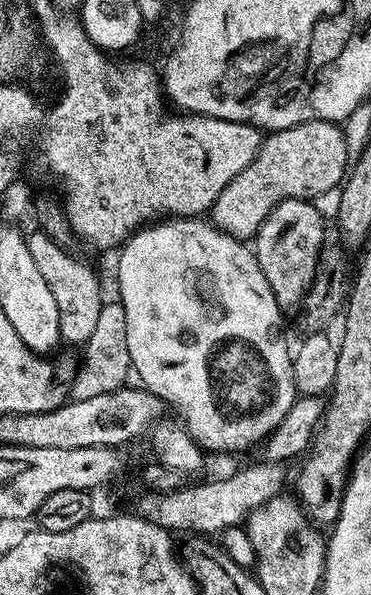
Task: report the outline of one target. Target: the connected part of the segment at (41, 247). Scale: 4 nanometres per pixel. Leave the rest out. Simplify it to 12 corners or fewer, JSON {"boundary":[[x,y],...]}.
{"boundary":[[45,231],[30,257],[58,304],[60,338],[84,345],[106,299],[100,279]]}

